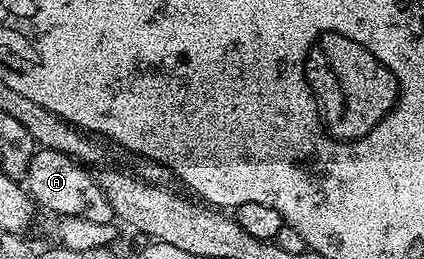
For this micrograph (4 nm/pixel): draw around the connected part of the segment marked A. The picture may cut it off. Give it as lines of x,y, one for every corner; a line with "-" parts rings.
39,148
35,152
24,178
24,188
39,210
47,209
58,217
79,217
88,219
88,223
111,223
115,220
112,203
108,203
104,191
100,191
95,174
60,151

